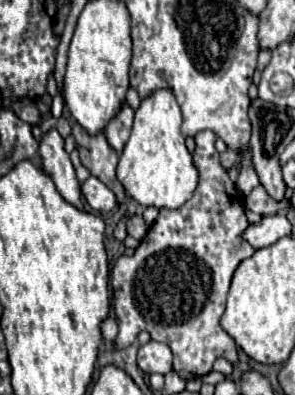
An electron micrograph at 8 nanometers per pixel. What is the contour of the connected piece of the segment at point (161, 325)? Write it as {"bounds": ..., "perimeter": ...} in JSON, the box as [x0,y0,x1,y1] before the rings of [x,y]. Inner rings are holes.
{"bounds":[111,131,255,379],"perimeter":[[[201,131],[195,135],[195,141],[197,141],[197,147],[193,151],[193,161],[199,169],[199,185],[193,197],[175,211],[161,209],[157,221],[151,225],[145,239],[135,249],[135,255],[119,257],[111,277],[113,309],[119,319],[117,347],[127,349],[129,345],[135,343],[141,331],[147,331],[153,341],[161,341],[169,345],[169,349],[173,351],[173,371],[177,371],[183,379],[197,379],[211,373],[213,363],[219,357],[227,359],[233,367],[239,365],[237,345],[221,329],[219,319],[225,311],[225,297],[229,293],[229,285],[235,269],[243,259],[255,253],[255,249],[243,239],[243,231],[249,227],[245,207],[243,207],[245,199],[219,163],[219,153],[213,145],[215,133]]]}

